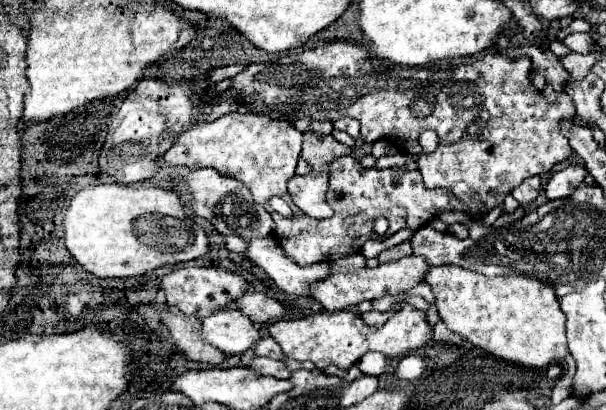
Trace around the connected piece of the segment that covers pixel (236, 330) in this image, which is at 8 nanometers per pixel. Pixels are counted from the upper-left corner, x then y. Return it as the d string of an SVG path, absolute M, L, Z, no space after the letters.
M216 311L202 319L200 337L224 355L238 355L260 339L260 331L240 311Z

